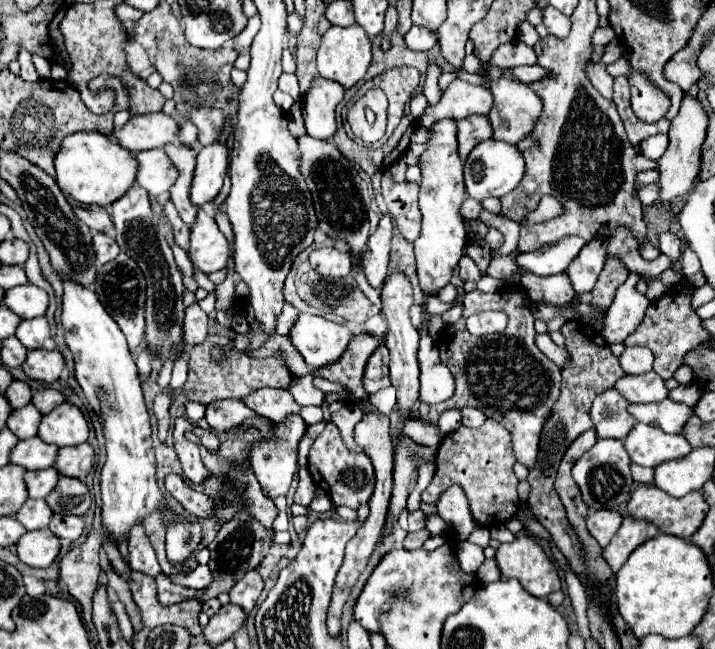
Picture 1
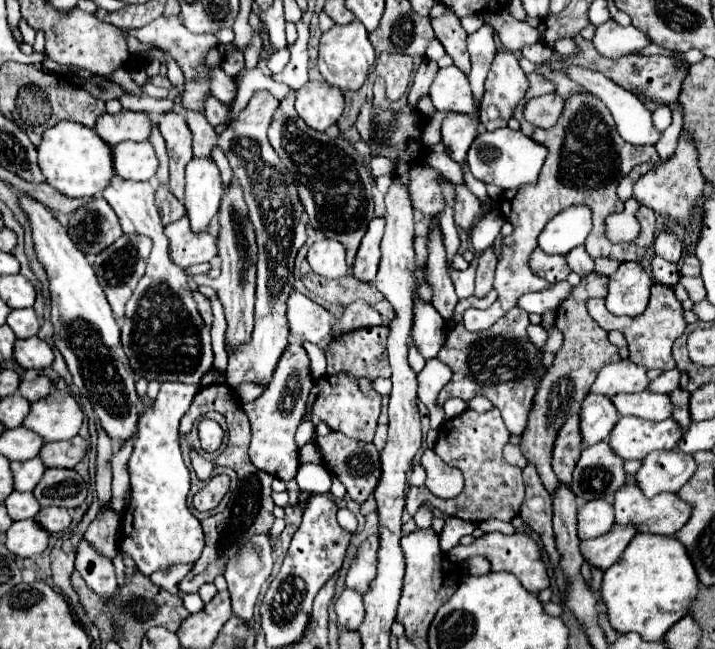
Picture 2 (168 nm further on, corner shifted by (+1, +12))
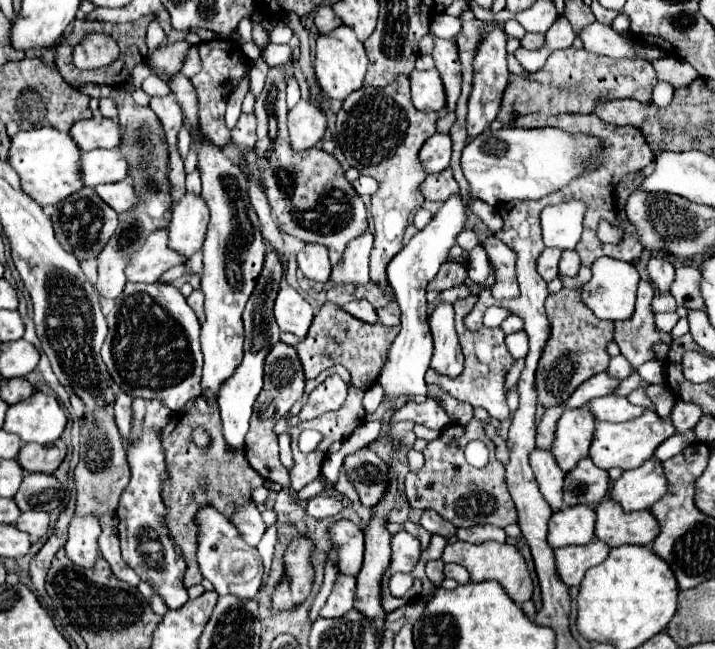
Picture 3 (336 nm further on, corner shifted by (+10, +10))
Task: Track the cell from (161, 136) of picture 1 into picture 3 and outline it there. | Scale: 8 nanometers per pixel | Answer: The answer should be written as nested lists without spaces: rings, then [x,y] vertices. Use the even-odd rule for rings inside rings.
[[[94,116],[90,120],[80,120],[68,132],[82,152],[94,148],[118,148],[122,142],[122,126],[116,120]]]

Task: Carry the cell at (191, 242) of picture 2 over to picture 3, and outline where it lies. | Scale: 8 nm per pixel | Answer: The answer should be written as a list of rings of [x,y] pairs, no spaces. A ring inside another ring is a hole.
[[[156,230],[148,236],[144,248],[132,256],[132,262],[128,262],[126,278],[130,282],[156,282],[168,268],[186,262],[188,258],[168,246],[168,232]]]

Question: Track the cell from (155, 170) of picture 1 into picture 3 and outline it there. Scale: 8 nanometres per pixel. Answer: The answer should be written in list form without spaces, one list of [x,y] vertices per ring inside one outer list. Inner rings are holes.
[[[90,150],[82,154],[80,172],[84,186],[96,186],[104,182],[120,182],[128,178],[128,162],[120,150]]]

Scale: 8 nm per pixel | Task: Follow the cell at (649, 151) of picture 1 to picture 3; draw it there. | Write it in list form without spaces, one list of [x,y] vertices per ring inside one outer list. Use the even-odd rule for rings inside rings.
[[[658,82],[656,88],[654,88],[652,102],[654,102],[658,108],[666,108],[668,102],[672,100],[672,94],[674,94],[674,90],[672,90],[670,86],[666,86],[666,82]]]

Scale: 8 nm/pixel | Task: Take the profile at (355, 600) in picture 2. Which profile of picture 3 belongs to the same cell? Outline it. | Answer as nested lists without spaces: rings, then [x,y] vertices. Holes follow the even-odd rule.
[[[338,574],[338,580],[332,588],[328,602],[320,610],[320,616],[322,618],[340,618],[340,616],[348,614],[352,610],[354,594],[356,594],[356,578]]]

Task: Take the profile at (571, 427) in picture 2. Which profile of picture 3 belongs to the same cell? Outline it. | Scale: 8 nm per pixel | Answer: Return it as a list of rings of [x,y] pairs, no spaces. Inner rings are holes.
[[[552,406],[544,412],[538,428],[536,428],[536,446],[540,450],[552,450],[552,442],[556,436],[556,422],[562,416],[564,406]]]

